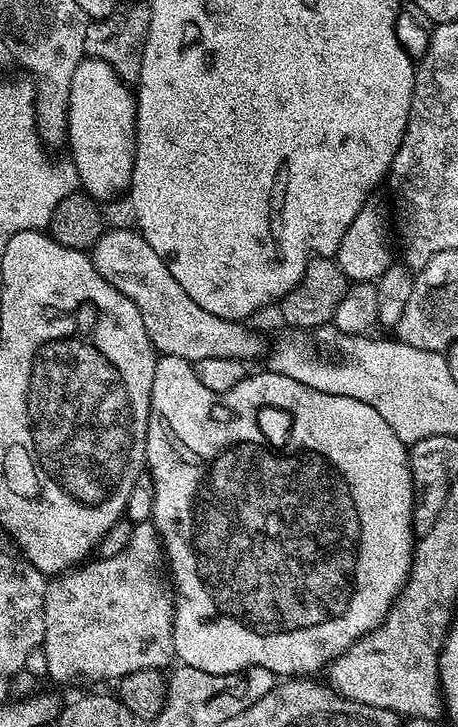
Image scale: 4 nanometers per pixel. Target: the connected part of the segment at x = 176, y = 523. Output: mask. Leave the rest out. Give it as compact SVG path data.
M161 355L156 361L156 369L154 370L154 386L152 387L152 411L148 414L148 454L146 457L147 465L150 467L150 472L156 475L154 481L154 497L156 502L151 507L151 515L153 516L155 531L158 533L166 553L166 559L170 565L170 575L174 581L174 591L179 597L176 601L176 656L181 659L183 665L198 670L206 670L210 674L230 674L231 672L243 672L245 668L265 668L271 672L275 672L280 678L304 678L309 674L316 674L321 670L327 669L332 661L338 659L344 652L349 651L352 646L368 632L372 632L379 627L385 618L388 611L396 601L396 597L400 593L405 580L408 577L408 572L412 566L412 555L414 547L414 535L412 536L412 528L414 529L414 485L412 483L412 465L410 463L410 452L406 445L398 438L398 434L394 434L394 430L390 426L386 426L386 418L382 418L382 414L378 414L378 410L374 410L368 405L364 405L361 401L356 401L350 397L328 396L326 393L320 393L316 389L309 388L308 385L293 379L291 375L286 376L271 376L268 372L260 372L257 376L252 374L245 375L242 382L238 382L238 386L234 386L234 390L229 392L211 392L206 390L206 386L202 386L202 382L198 382L196 370L191 360L183 360L177 356Z

